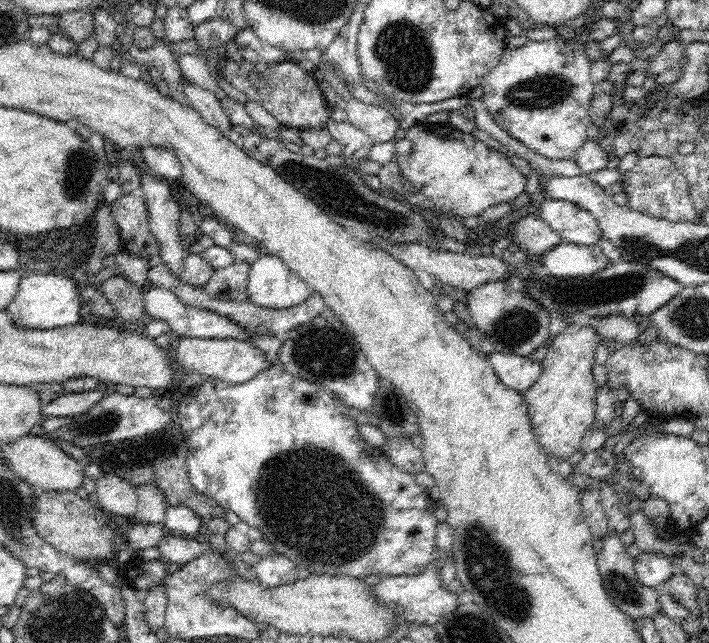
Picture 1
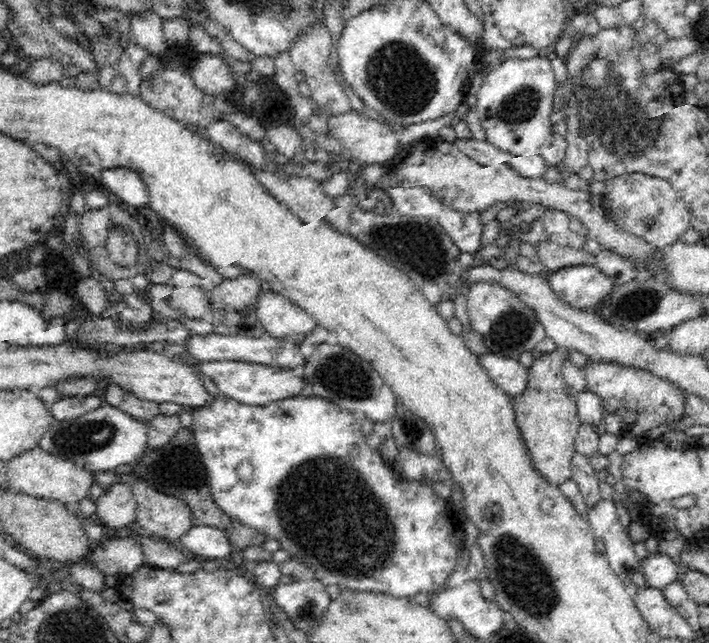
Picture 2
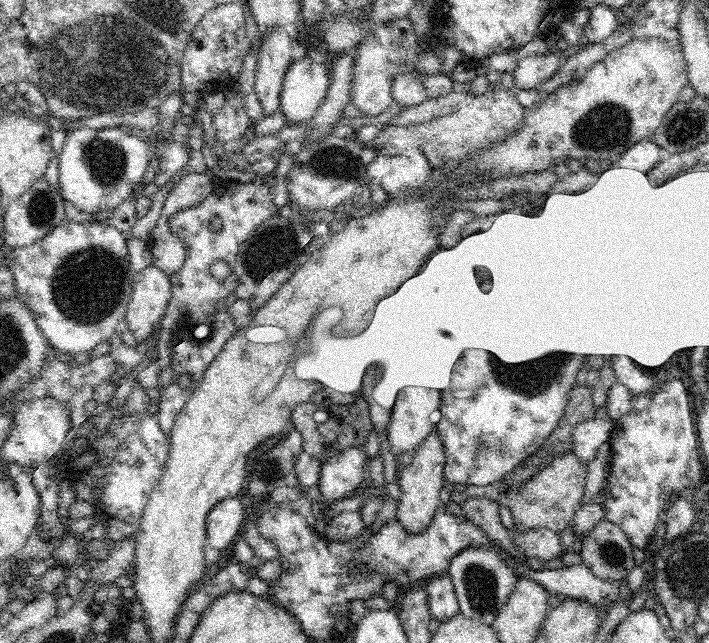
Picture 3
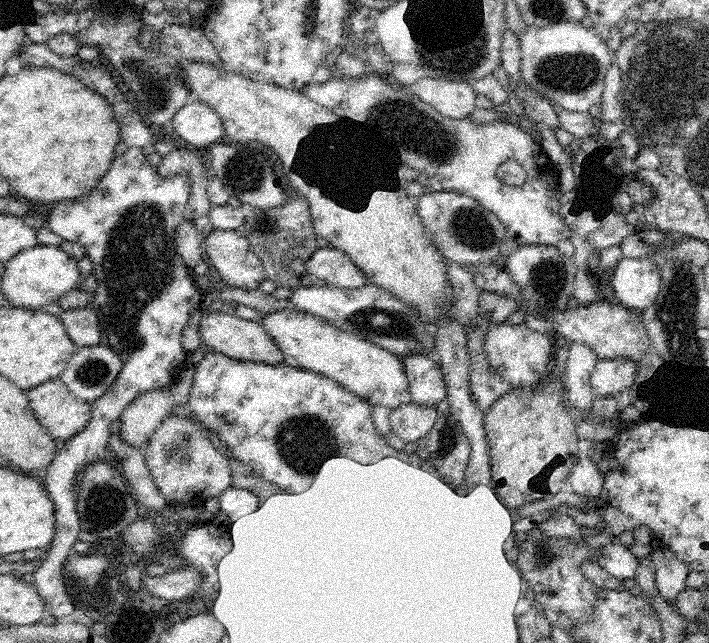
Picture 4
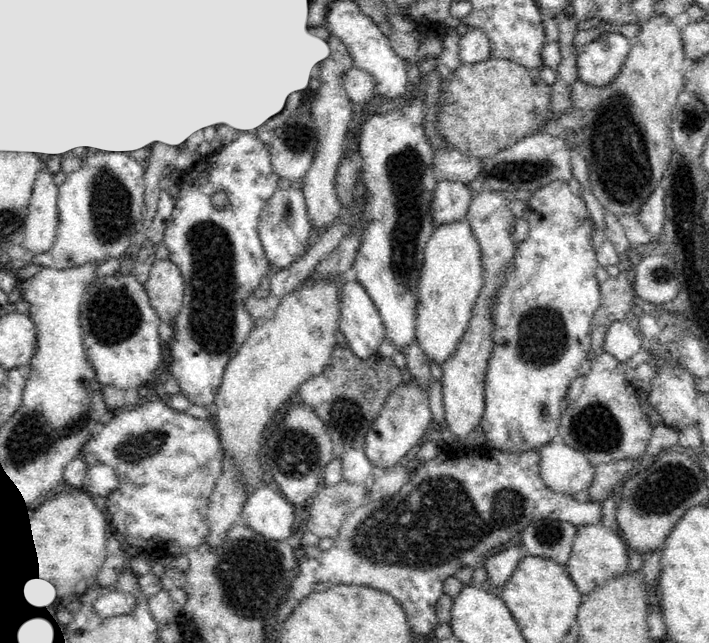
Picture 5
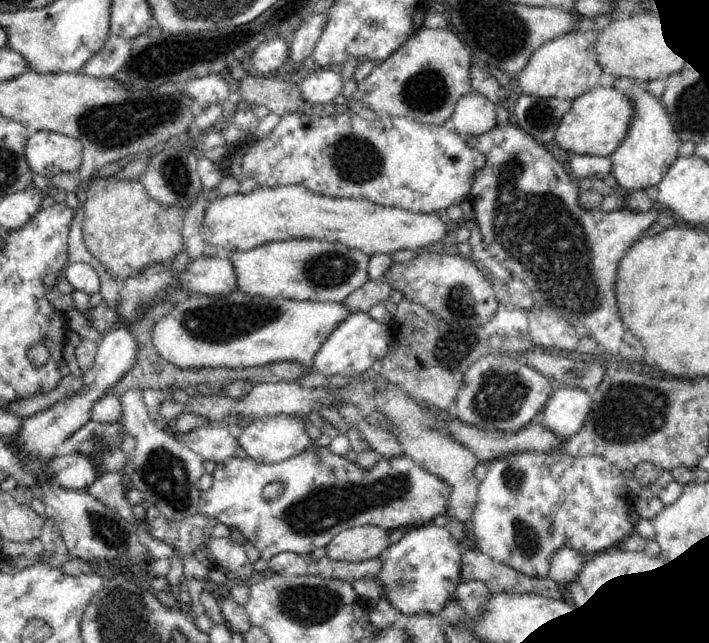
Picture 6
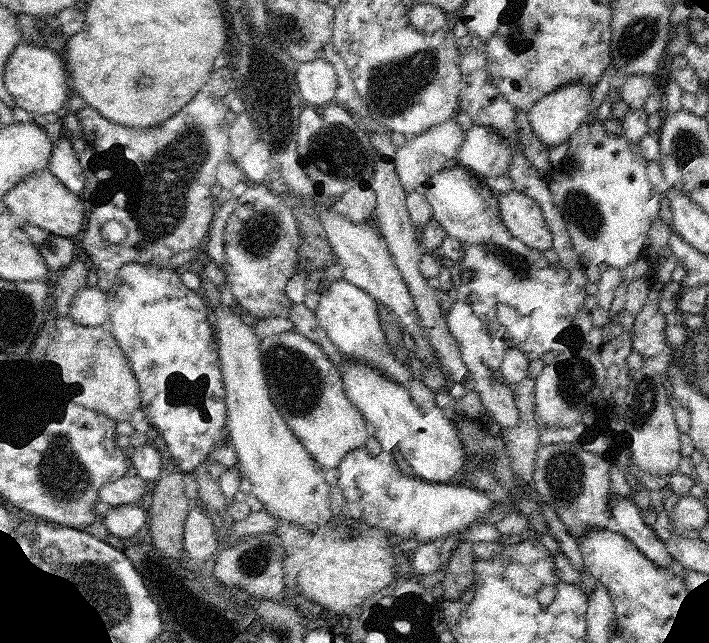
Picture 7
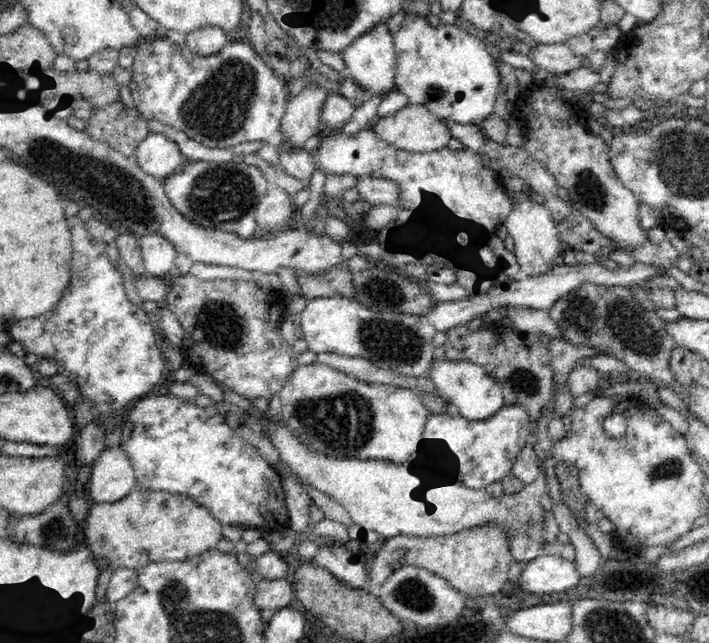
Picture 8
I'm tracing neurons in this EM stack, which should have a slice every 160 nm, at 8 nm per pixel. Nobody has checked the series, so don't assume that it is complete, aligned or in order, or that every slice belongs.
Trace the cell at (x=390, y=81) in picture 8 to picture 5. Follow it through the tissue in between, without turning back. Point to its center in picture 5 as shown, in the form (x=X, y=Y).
(x=9, y=340)

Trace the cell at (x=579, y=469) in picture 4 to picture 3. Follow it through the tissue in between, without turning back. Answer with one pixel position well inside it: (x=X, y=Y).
(x=532, y=70)

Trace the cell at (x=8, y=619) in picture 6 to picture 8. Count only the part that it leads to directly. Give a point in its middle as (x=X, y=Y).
(x=675, y=165)

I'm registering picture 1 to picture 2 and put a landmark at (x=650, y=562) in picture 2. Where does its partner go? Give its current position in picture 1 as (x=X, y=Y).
(x=632, y=567)

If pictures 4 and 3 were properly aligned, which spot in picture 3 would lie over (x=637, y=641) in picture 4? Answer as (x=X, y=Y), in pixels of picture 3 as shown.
(x=674, y=13)

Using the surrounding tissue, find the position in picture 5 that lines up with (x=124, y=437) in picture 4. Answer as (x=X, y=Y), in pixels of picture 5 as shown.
(x=596, y=484)

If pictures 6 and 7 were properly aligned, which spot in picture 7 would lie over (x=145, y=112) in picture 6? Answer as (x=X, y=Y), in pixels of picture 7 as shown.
(x=232, y=597)

